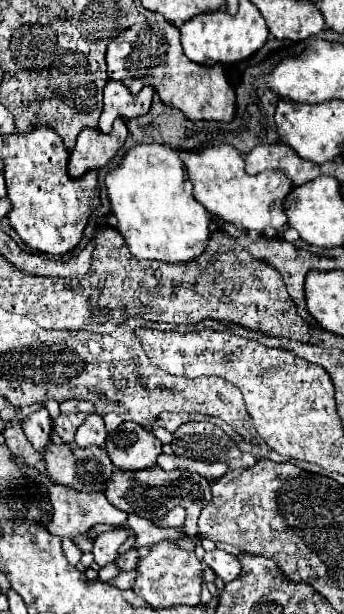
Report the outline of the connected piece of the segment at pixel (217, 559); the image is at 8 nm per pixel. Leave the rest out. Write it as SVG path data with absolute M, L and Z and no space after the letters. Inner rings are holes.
M217 548L211 550L211 552L205 552L203 562L205 562L223 582L233 580L233 578L239 576L239 572L241 572L241 564L239 564L237 556L227 554L227 552L223 552L223 550L217 550Z

